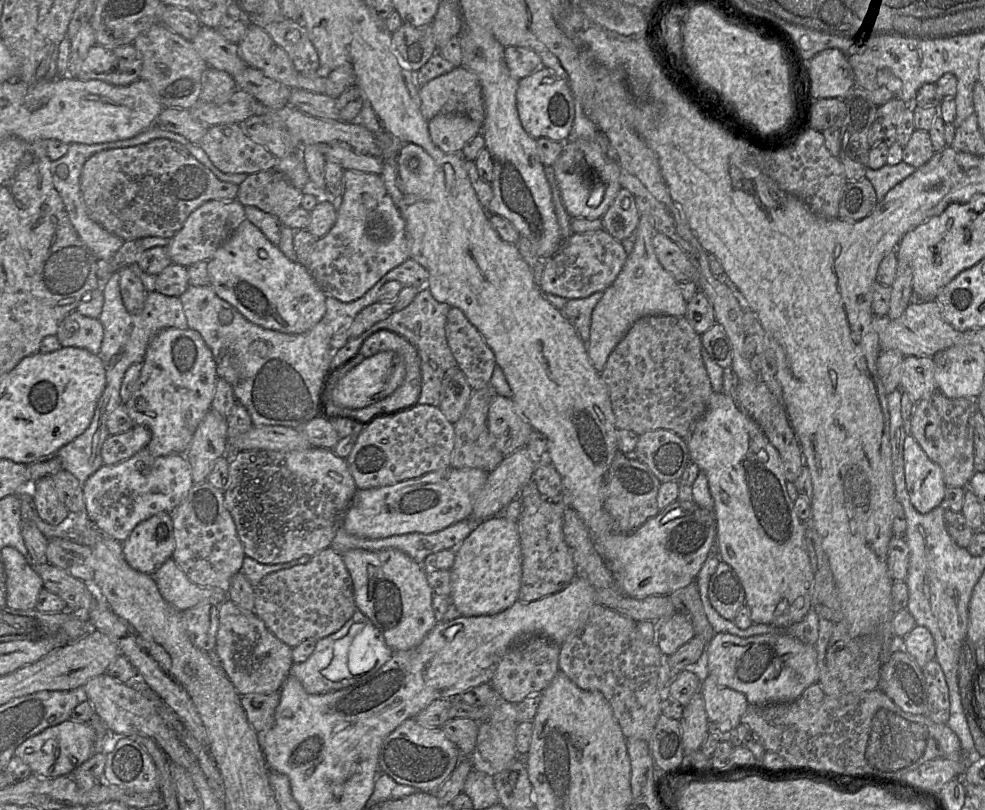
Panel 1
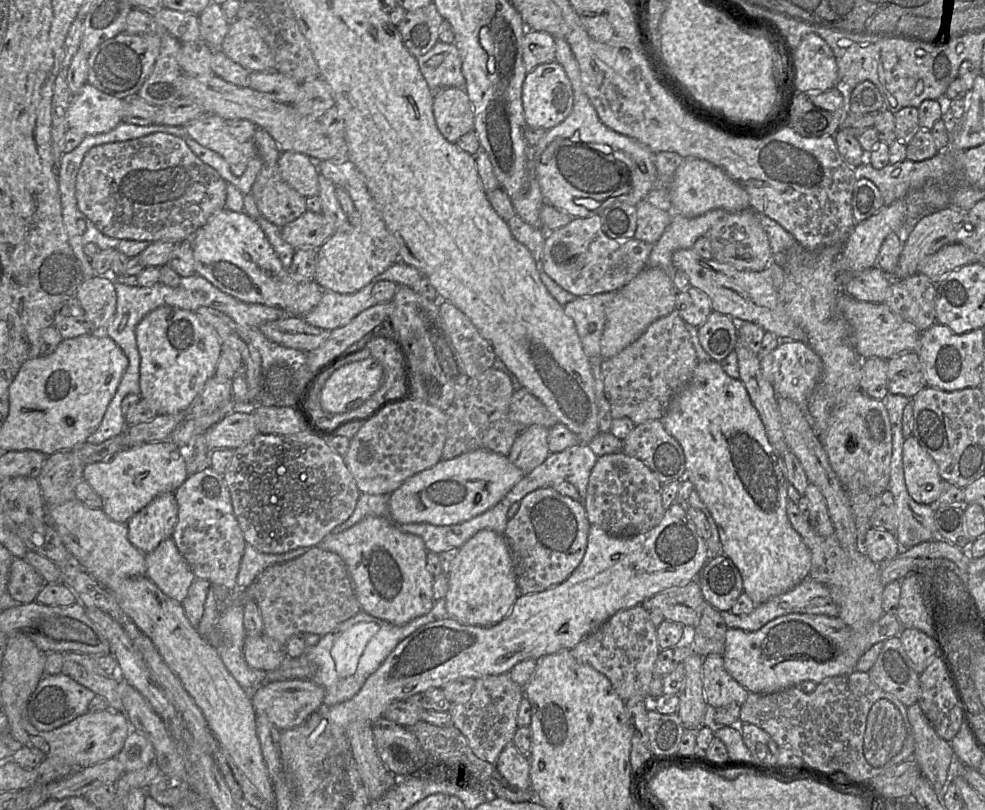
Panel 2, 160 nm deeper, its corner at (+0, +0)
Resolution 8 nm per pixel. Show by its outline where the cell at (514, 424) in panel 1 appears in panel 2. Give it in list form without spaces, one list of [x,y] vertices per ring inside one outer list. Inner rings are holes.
[[[524,387],[512,395],[509,416],[519,425],[519,433],[531,425],[541,425],[549,429],[558,423],[546,406]]]

